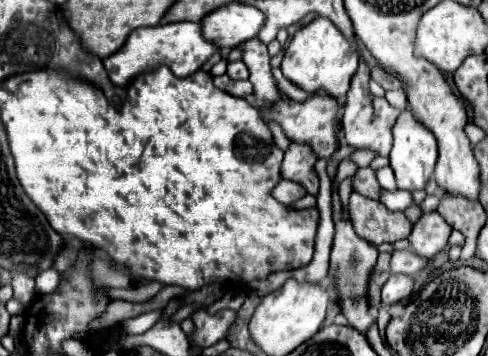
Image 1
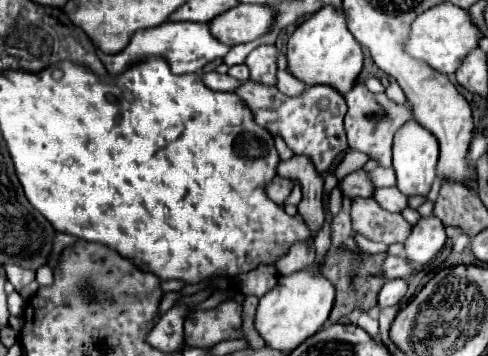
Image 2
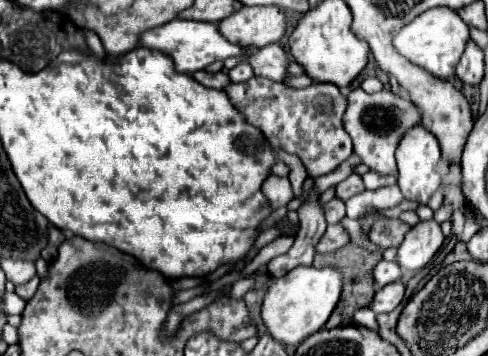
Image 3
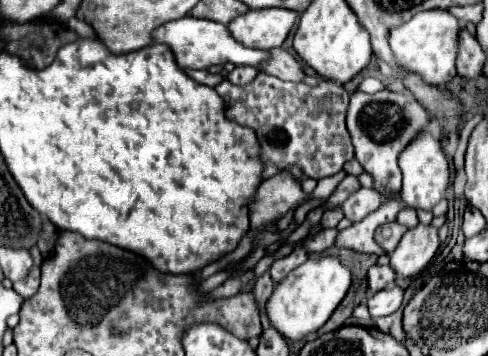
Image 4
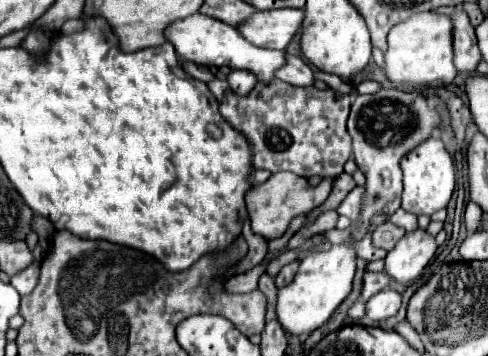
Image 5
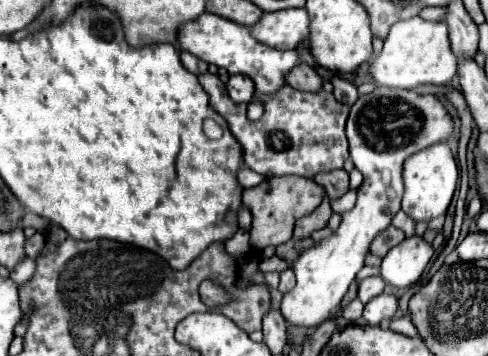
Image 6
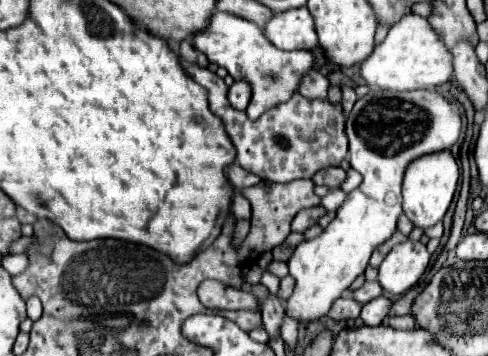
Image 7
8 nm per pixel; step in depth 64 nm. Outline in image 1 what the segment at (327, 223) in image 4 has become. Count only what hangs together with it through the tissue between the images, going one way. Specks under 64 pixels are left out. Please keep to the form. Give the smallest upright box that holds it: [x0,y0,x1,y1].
[332,159,358,191]

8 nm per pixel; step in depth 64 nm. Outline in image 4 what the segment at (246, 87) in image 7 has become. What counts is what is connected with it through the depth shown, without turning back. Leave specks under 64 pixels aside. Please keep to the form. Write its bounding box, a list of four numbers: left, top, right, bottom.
[228,66,258,84]

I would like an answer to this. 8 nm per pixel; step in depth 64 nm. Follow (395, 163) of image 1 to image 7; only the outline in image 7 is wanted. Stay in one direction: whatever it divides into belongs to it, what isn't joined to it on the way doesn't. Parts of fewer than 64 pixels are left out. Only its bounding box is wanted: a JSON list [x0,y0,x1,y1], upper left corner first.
[402,150,460,228]

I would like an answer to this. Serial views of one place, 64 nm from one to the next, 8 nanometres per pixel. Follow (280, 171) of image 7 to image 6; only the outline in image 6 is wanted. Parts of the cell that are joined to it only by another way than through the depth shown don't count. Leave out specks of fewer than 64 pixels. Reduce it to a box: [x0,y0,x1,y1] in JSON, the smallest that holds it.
[198,76,348,178]

